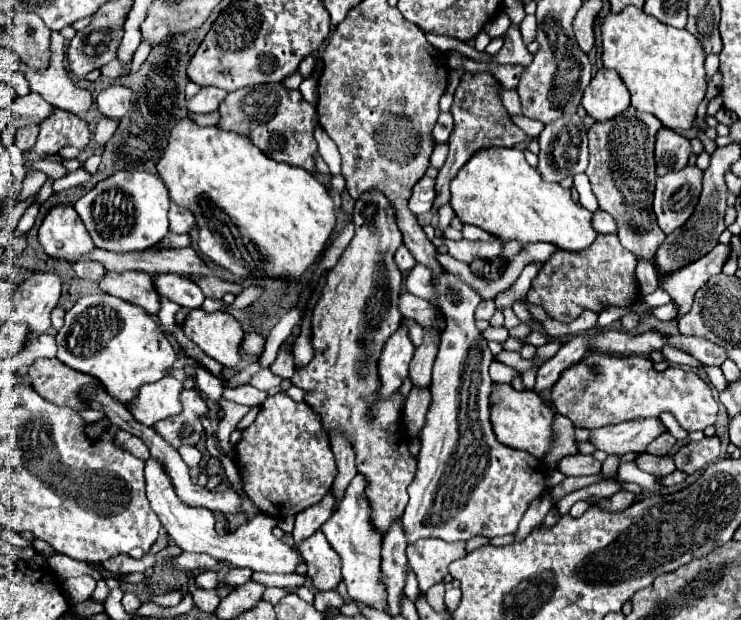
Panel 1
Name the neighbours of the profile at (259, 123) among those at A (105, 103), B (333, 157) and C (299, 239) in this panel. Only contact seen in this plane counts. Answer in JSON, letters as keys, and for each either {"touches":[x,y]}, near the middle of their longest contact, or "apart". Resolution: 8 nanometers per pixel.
{"A":"apart","B":{"touches":[315,139]},"C":{"touches":[262,150]}}

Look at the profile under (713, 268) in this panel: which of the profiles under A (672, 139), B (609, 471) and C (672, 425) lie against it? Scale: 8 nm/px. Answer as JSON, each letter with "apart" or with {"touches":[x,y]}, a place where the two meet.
{"A":"apart","B":"apart","C":"apart"}

